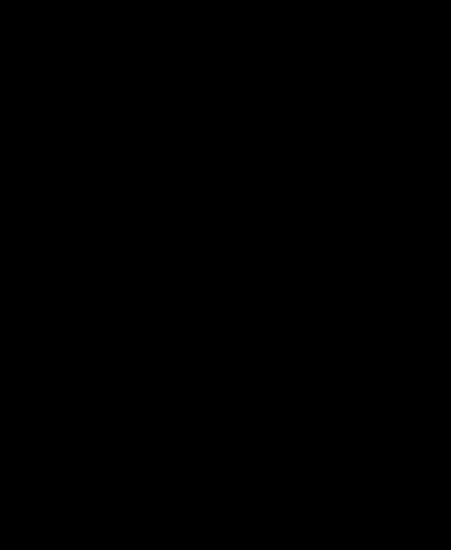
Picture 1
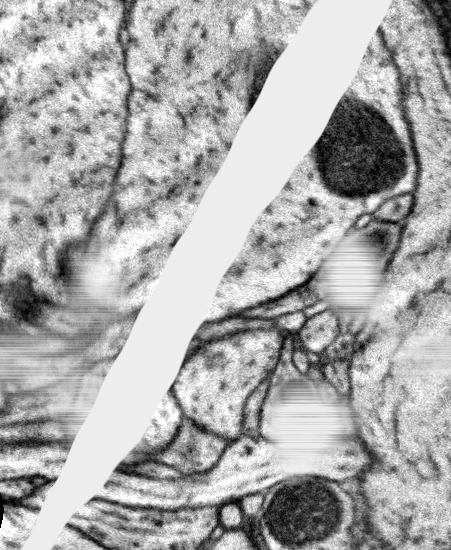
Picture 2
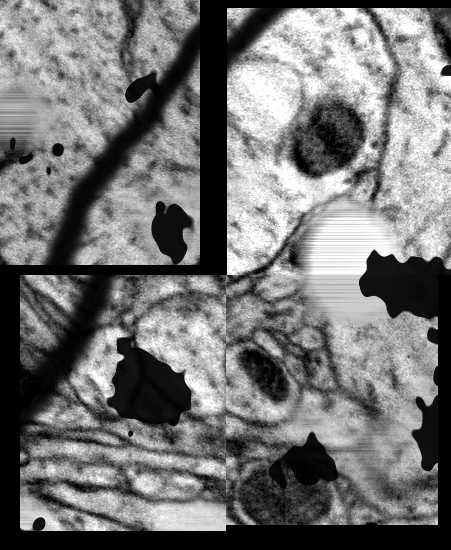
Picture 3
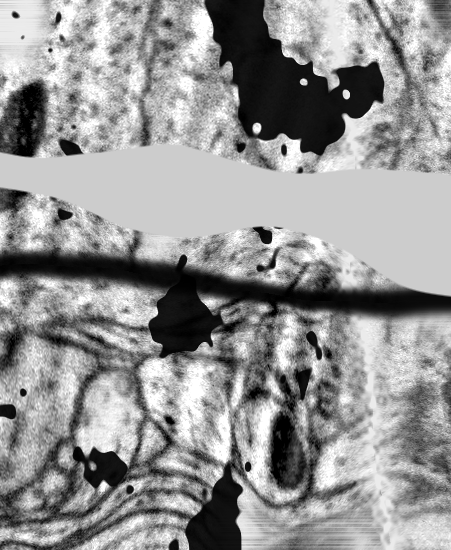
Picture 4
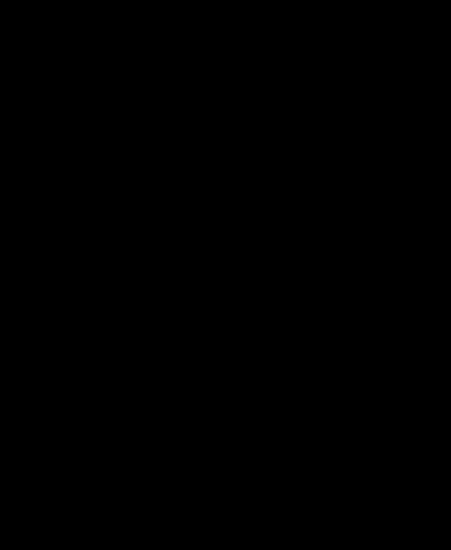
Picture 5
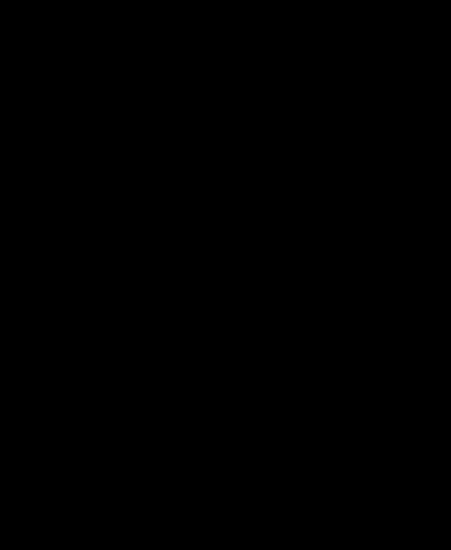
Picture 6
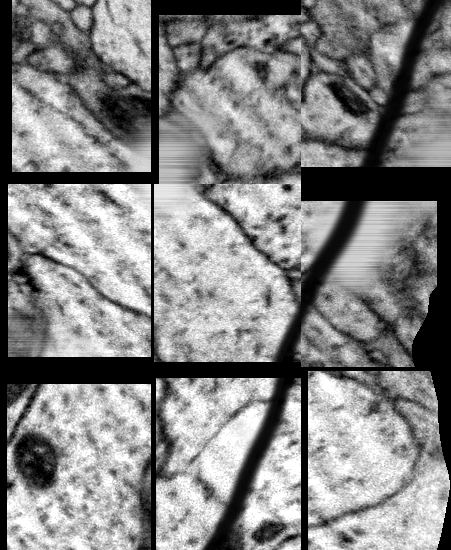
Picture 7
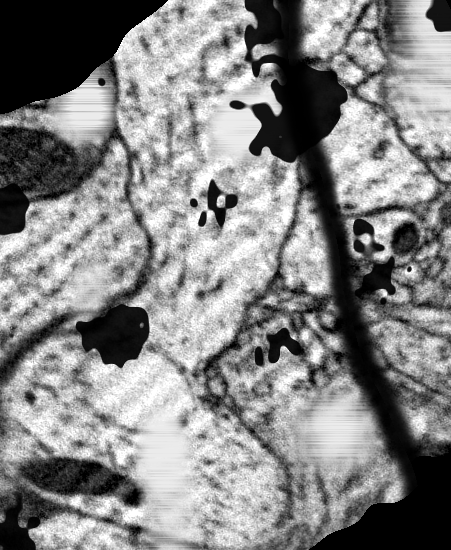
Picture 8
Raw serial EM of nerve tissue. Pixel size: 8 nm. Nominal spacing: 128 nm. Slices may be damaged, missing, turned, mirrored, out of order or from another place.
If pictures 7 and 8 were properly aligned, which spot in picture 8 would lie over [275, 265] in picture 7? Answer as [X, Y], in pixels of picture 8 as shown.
[279, 271]

